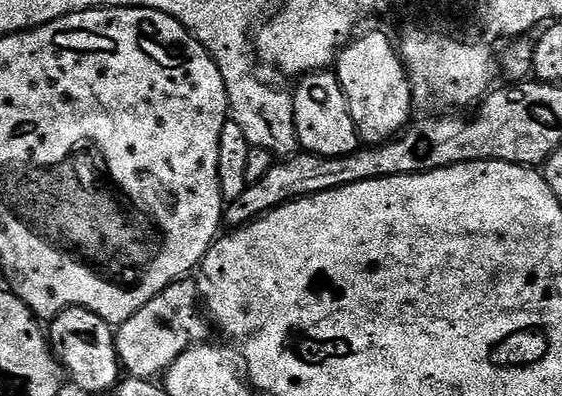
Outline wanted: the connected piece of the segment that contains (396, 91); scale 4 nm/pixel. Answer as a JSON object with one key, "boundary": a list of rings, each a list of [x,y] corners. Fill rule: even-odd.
{"boundary":[[[383,33],[356,36],[339,50],[333,72],[345,91],[349,115],[364,146],[384,145],[407,128],[411,117],[411,83],[400,50]]]}

